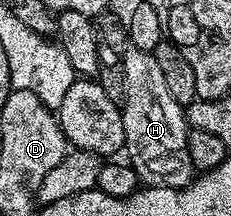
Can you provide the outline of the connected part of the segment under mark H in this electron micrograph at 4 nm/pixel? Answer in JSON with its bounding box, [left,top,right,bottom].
[121,47,193,189]

